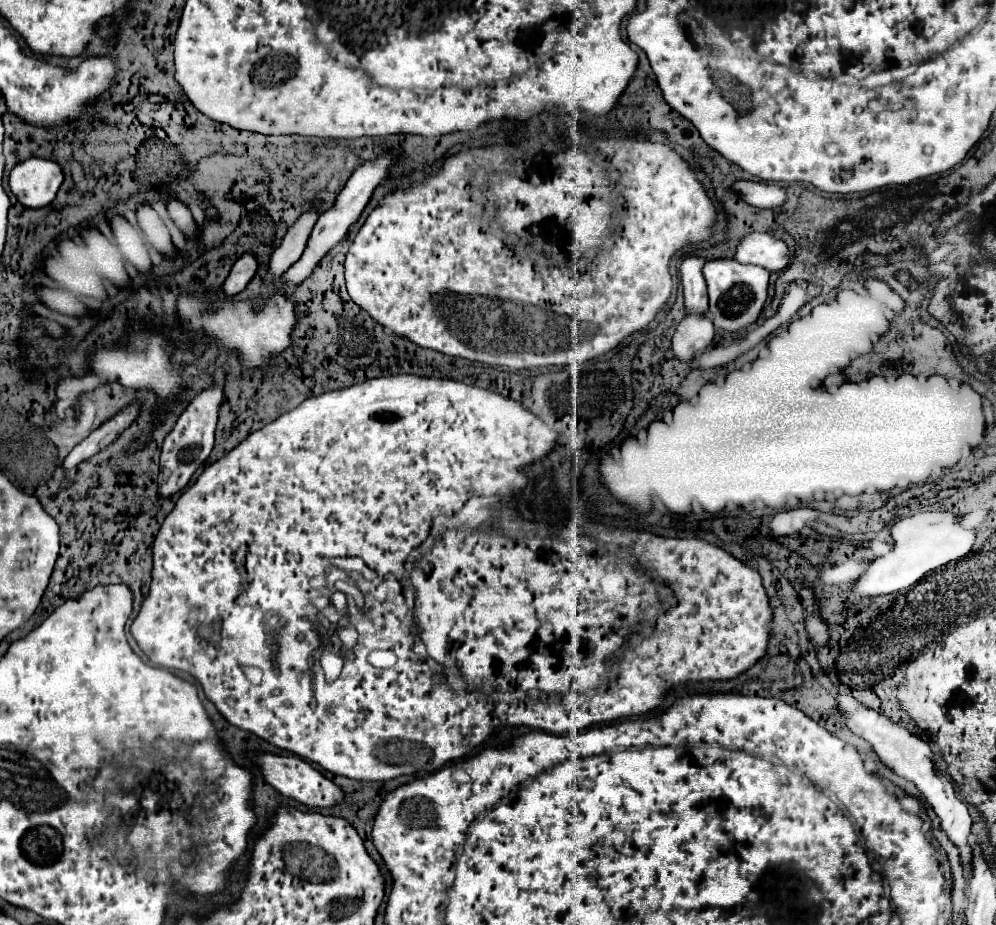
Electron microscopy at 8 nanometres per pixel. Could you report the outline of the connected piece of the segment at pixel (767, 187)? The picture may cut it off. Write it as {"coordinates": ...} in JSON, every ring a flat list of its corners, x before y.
{"coordinates":[[736,182,734,192,742,196,744,202,756,206,756,208,776,208,786,202,786,190,776,184,766,182]]}

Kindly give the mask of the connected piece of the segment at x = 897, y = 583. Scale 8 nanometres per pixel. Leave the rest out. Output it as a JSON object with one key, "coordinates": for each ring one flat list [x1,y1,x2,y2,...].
{"coordinates":[[928,510,928,512,918,512,914,516,902,518,894,524,892,528,892,538,894,538,894,552,874,560,860,576,860,580,854,586,854,596,856,598,866,598,866,596,880,596,888,592,898,592,914,586,922,576,928,572,964,558,966,554,972,552,972,546,976,542,976,528,964,528,962,526,962,514,952,512,952,510]]}

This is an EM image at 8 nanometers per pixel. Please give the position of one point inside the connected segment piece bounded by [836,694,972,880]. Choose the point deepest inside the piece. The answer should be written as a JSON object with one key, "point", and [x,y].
{"point":[909,755]}

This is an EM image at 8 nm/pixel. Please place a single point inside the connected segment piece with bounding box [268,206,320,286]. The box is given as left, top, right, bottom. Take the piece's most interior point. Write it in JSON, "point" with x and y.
{"point":[294,242]}

